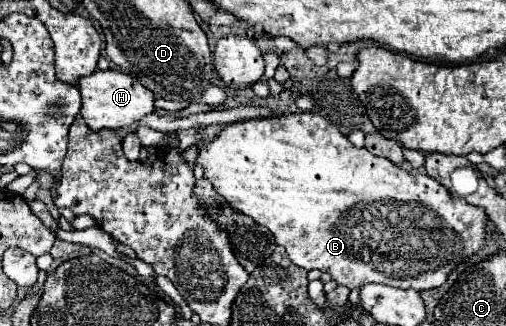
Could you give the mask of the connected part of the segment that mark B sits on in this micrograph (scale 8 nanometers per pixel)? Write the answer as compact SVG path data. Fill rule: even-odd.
M291 113L291 115L271 115L271 117L257 117L257 119L235 121L235 123L225 125L223 131L217 133L213 141L201 139L195 145L199 147L199 155L197 155L195 163L199 167L203 167L205 179L211 181L215 191L221 193L235 211L241 211L243 215L253 217L259 225L267 227L275 235L277 245L285 247L287 255L291 257L291 261L295 265L299 265L299 267L303 267L307 271L311 271L311 269L327 271L327 273L331 273L331 277L339 285L345 285L349 289L355 289L355 287L365 285L365 283L383 283L383 285L391 285L391 287L399 287L399 289L415 289L415 291L439 287L439 285L445 283L447 275L451 273L451 269L455 269L455 265L459 261L465 261L467 257L471 257L483 245L483 239L485 239L485 233L487 233L485 231L487 213L481 207L469 205L461 197L451 197L449 191L443 189L443 185L439 185L429 175L417 173L417 177L415 177L415 173L403 171L395 163L391 163L391 161L387 161L383 157L371 155L367 149L353 147L353 143L333 123L329 123L321 115Z

